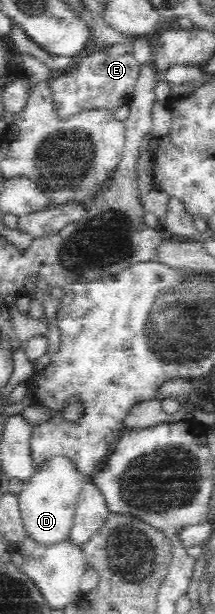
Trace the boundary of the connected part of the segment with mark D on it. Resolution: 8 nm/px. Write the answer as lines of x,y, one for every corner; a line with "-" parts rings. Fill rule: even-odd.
51,458
43,462
39,472
22,485
19,499
21,522
28,538
39,546
53,546
68,540
74,523
79,493
87,478
78,474
73,462
65,458

